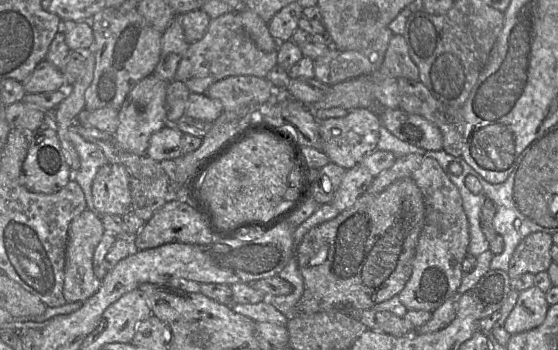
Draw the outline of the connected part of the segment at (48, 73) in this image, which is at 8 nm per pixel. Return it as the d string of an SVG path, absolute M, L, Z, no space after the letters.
M46 59L21 83L28 94L67 90L69 87L63 71Z

